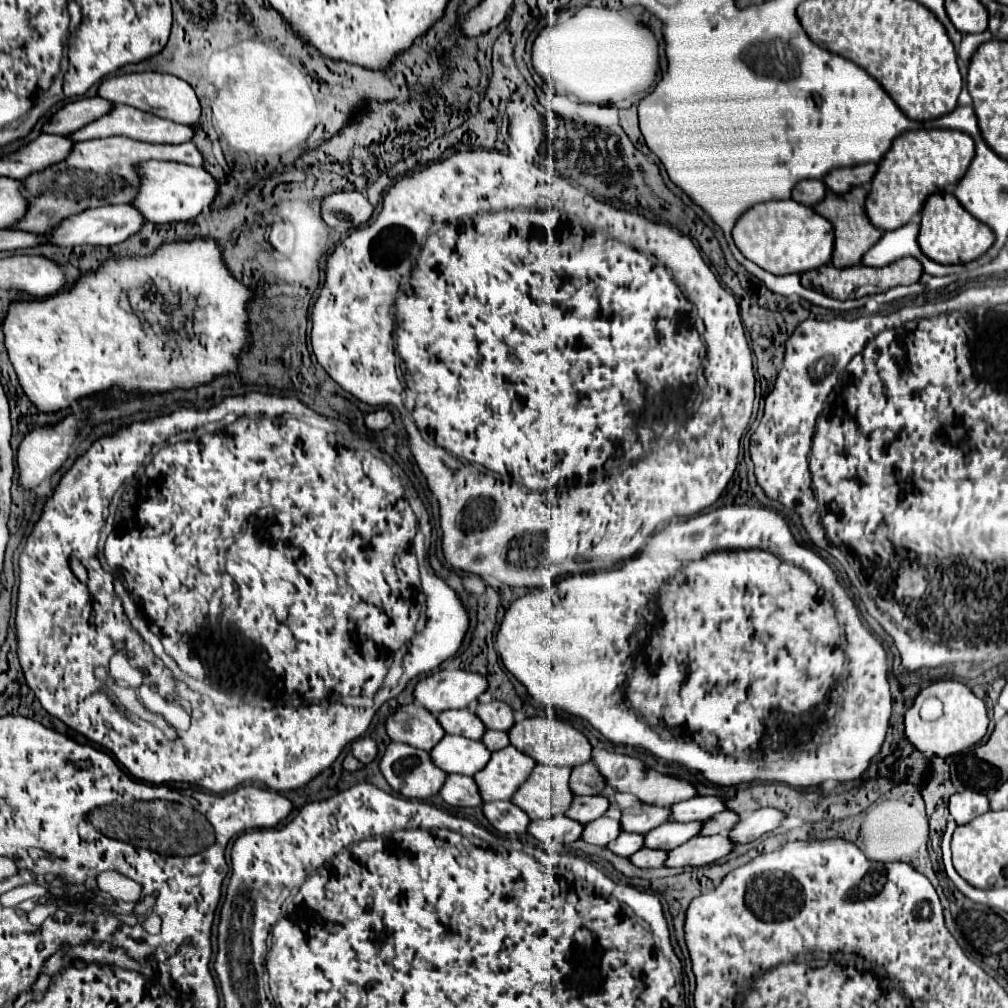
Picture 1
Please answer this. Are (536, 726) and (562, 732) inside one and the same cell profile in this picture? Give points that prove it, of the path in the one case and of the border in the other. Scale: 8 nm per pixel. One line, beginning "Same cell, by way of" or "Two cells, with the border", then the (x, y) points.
Same cell, by way of (551, 725)

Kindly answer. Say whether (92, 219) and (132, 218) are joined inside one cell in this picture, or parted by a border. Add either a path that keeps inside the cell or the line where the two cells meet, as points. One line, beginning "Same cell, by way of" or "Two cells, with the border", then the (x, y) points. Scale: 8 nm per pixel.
Same cell, by way of (111, 213)

